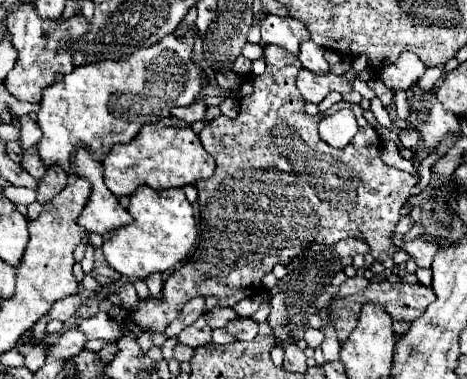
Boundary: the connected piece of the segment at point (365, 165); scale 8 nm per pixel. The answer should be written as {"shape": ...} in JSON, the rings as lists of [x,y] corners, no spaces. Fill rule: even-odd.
{"shape":[[[266,46],[266,72],[250,78],[252,94],[240,98],[240,112],[234,120],[220,116],[206,124],[200,132],[200,140],[208,154],[216,160],[216,172],[208,180],[196,182],[200,228],[204,228],[204,258],[186,260],[180,270],[170,274],[164,282],[164,300],[140,300],[138,310],[132,312],[138,326],[164,332],[164,328],[178,318],[184,304],[196,296],[218,298],[220,308],[234,308],[238,300],[252,296],[260,290],[260,280],[276,264],[288,266],[310,244],[336,244],[344,238],[358,238],[366,242],[378,260],[392,258],[396,246],[392,244],[392,232],[400,220],[400,208],[410,196],[416,180],[412,174],[390,168],[380,158],[380,138],[366,122],[358,104],[338,102],[324,114],[308,116],[300,92],[296,92],[296,76],[302,68],[298,56],[284,52],[278,46]],[[342,108],[350,108],[358,120],[358,134],[344,148],[336,150],[320,140],[318,122],[328,114],[336,114]]]}

